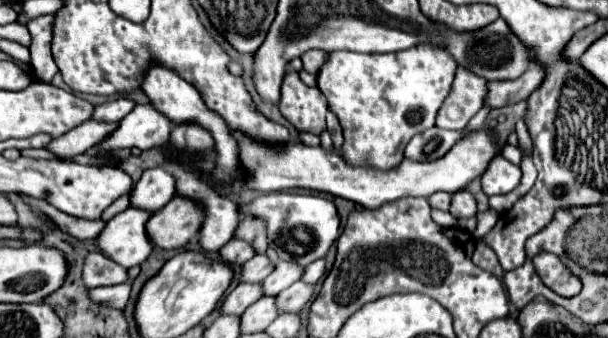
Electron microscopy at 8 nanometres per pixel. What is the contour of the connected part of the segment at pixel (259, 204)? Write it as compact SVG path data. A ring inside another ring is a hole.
M272 192L272 194L262 194L256 200L248 202L248 204L240 204L240 216L250 216L250 218L260 218L266 224L266 234L268 234L268 242L270 246L278 252L278 256L286 262L296 262L298 266L308 266L310 262L324 258L326 252L330 250L330 246L334 244L334 240L340 234L340 218L336 212L336 206L320 196L300 196L300 194L286 194L286 192ZM294 226L304 226L308 232L314 234L314 250L308 252L306 258L294 258L290 256L282 246L278 246L280 240L280 230L282 228L294 228Z

